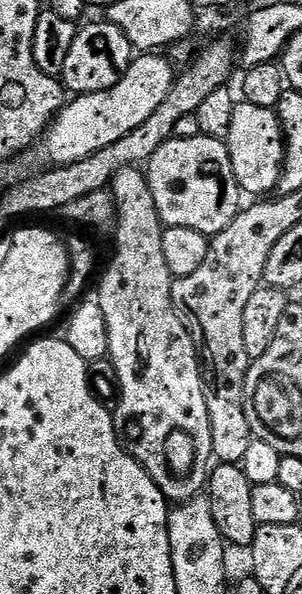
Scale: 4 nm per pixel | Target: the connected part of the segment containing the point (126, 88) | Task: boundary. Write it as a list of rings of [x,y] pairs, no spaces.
[[[141,54],[133,58],[131,65],[124,70],[124,76],[118,81],[118,85],[98,93],[77,95],[65,102],[38,143],[45,164],[69,167],[71,163],[77,163],[106,149],[106,145],[114,145],[114,141],[138,129],[138,125],[142,125],[142,121],[146,121],[146,117],[150,117],[150,113],[154,113],[154,109],[158,109],[162,101],[166,101],[166,93],[174,82],[174,70],[160,55],[163,54]]]

